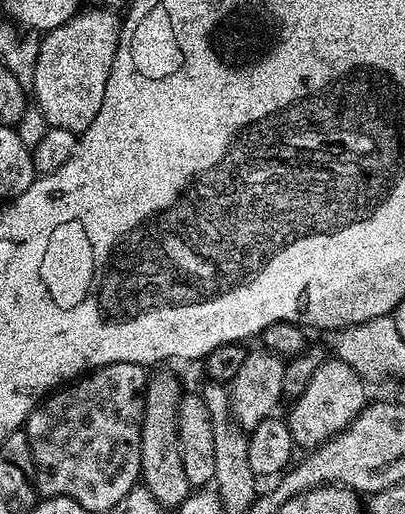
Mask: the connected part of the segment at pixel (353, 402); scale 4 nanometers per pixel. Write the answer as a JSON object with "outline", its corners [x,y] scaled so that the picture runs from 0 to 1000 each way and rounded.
{"outline":[[[830,695],[805,696],[778,726],[768,726],[768,741],[758,741],[758,757],[733,776],[721,778],[723,792],[709,805],[709,821],[719,835],[719,850],[736,872],[770,874],[822,854],[837,840],[859,831],[862,821],[906,788],[901,776],[906,747],[901,739],[847,702]]]}

